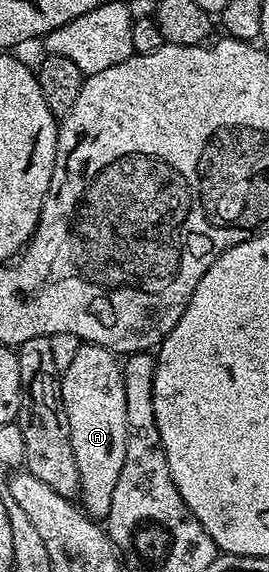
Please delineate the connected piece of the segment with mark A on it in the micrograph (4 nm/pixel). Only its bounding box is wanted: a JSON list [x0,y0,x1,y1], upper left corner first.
[59,343,128,520]

